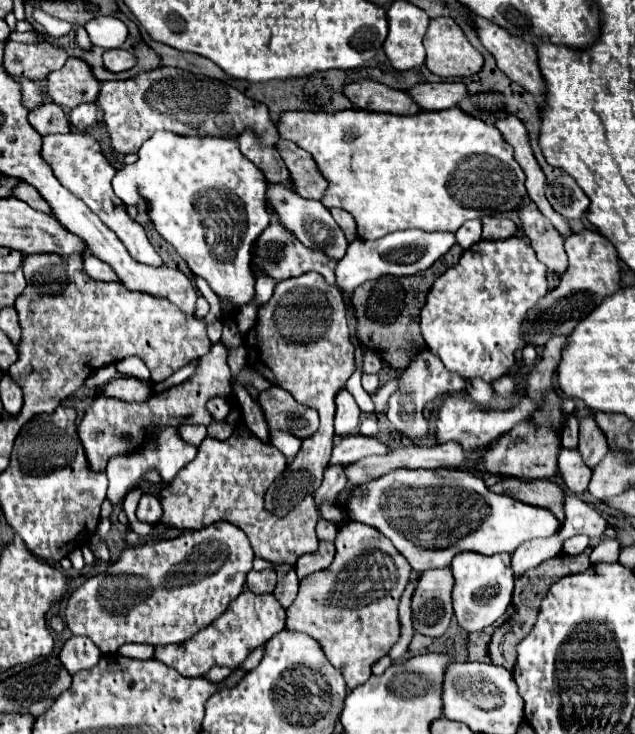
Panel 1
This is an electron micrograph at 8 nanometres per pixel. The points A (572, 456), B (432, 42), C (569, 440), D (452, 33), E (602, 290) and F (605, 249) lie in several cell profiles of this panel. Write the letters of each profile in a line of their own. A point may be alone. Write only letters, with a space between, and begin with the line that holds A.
A
B D
C
E F

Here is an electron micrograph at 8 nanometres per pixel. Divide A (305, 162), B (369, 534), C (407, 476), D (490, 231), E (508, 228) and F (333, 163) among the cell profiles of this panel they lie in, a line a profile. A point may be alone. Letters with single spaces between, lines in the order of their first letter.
A
B
C
D E
F

